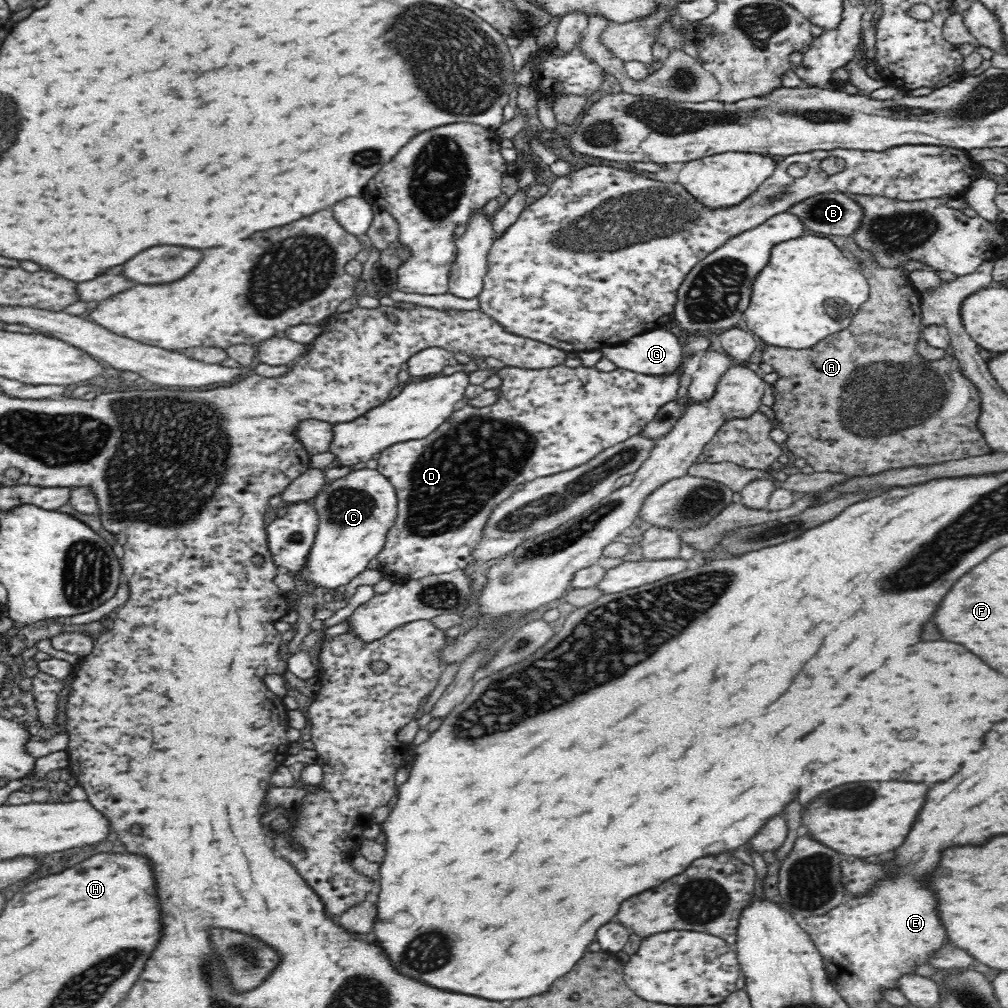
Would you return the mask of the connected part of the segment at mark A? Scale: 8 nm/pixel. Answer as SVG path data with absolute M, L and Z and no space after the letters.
M872 257L863 260L859 266L859 270L868 281L871 296L853 316L848 328L845 328L842 332L835 332L834 335L830 335L828 340L821 340L815 347L809 349L794 350L791 348L785 349L765 345L762 351L761 362L770 364L773 370L779 375L777 381L773 384L775 402L772 408L776 418L782 421L782 424L778 425L779 429L787 433L787 439L785 441L787 448L800 459L804 458L814 470L820 472L843 472L844 474L856 477L869 477L870 475L877 475L878 473L886 471L895 471L901 468L942 464L943 462L950 462L951 460L962 460L968 457L992 453L993 450L988 446L983 432L979 429L978 422L982 404L978 387L963 375L959 362L954 355L946 354L944 358L930 362L918 354L916 343L922 338L922 334L920 334L920 320L922 318L921 296L918 294L918 290L912 286L910 279L904 277L899 270L895 270L894 268L881 268Z

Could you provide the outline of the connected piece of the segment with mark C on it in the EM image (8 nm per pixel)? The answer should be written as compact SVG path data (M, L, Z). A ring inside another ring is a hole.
M365 467L326 484L313 504L319 512L316 538L304 570L293 575L308 585L335 589L364 572L383 551L399 513L397 492L378 469Z

